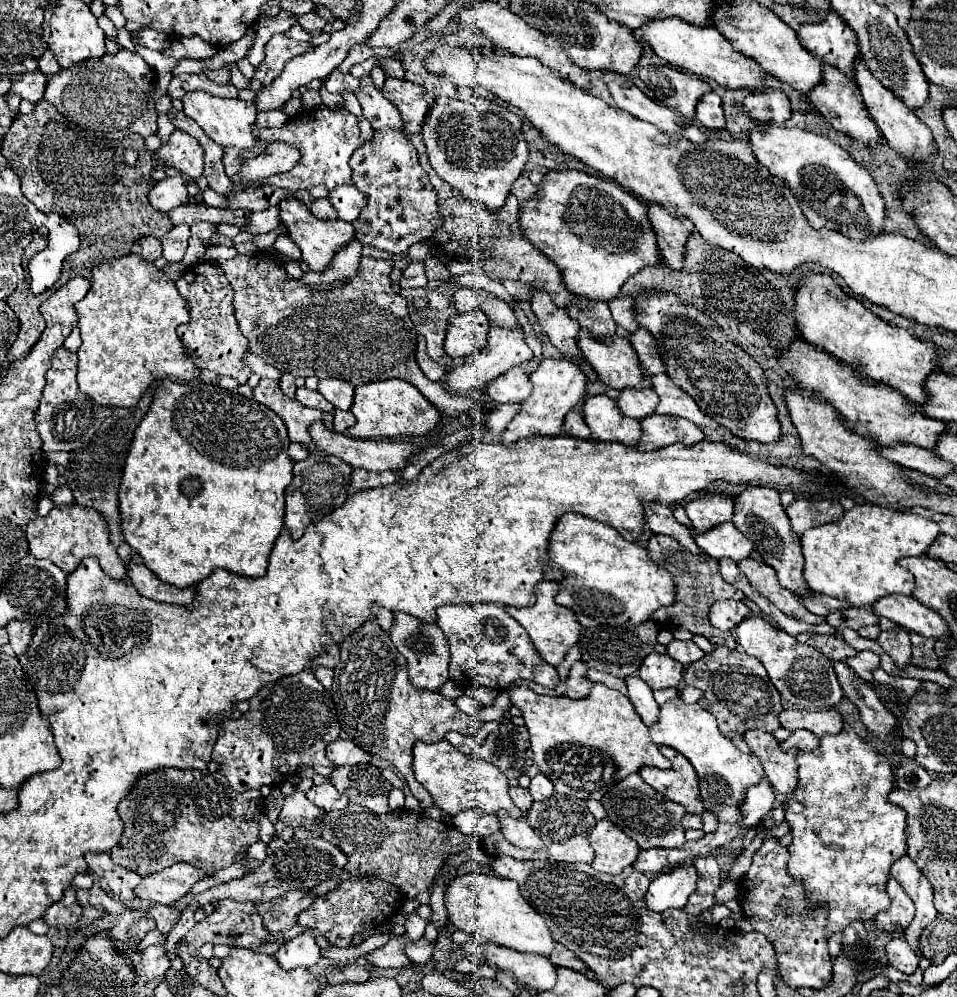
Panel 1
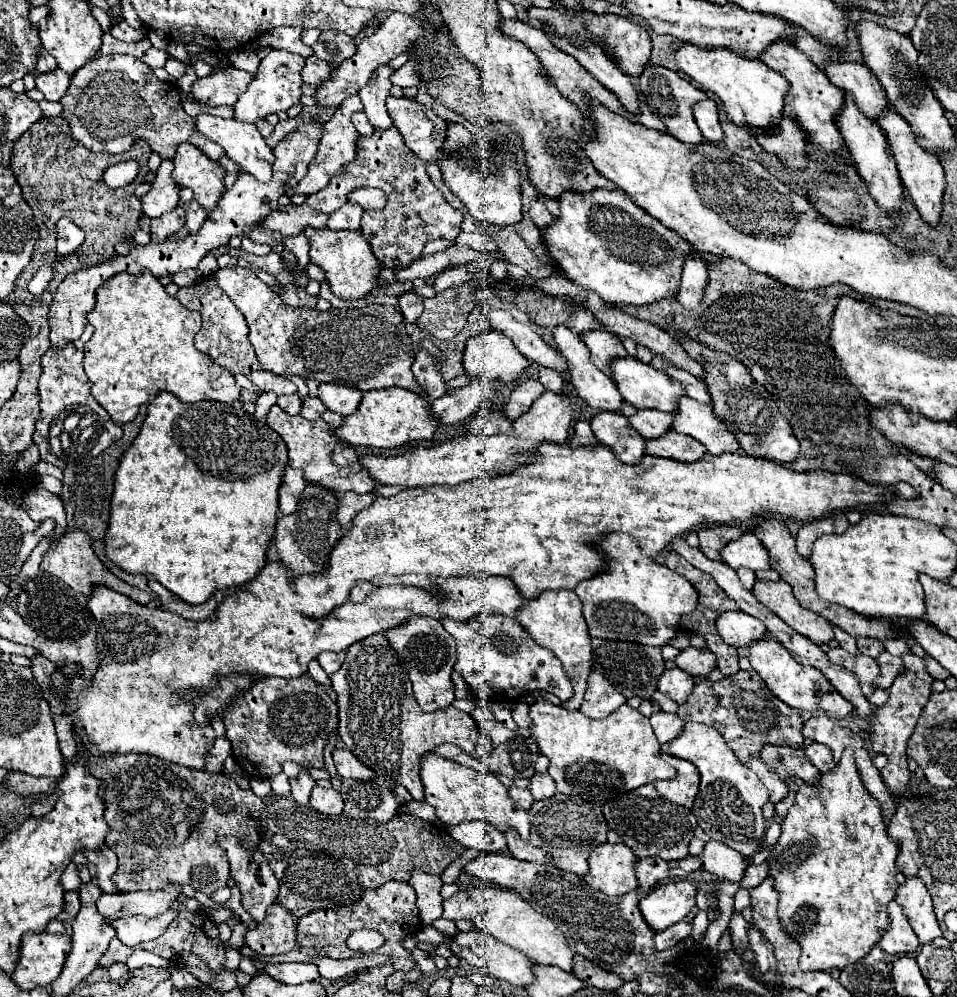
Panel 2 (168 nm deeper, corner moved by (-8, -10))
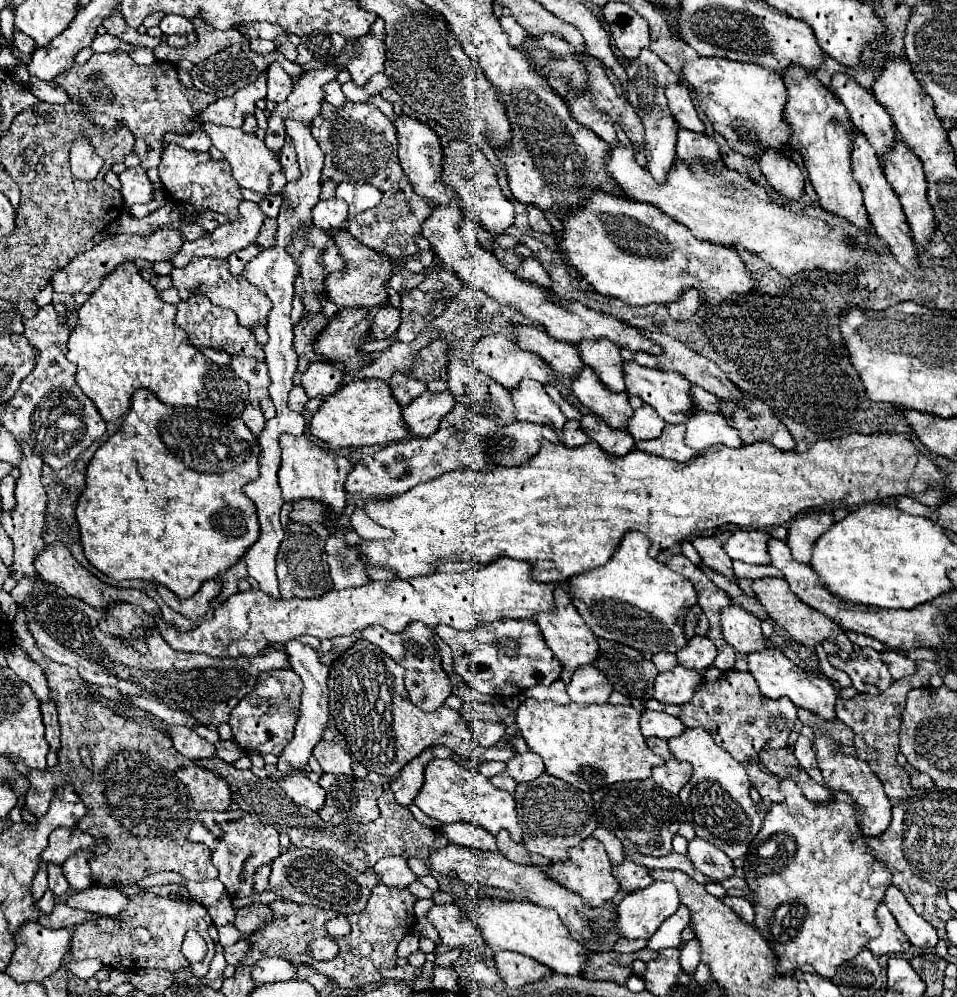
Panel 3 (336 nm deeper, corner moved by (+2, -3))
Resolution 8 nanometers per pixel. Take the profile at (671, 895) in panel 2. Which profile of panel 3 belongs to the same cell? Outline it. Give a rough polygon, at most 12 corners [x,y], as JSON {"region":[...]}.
{"region":[[673,883],[621,899],[615,931],[651,939],[677,909]]}

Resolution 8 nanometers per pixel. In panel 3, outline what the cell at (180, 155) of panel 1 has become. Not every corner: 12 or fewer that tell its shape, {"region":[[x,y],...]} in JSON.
{"region":[[165,145],[171,199],[229,221],[243,201],[227,161]]}

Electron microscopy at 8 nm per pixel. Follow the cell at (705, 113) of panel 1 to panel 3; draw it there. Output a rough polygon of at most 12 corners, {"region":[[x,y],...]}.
{"region":[[667,85],[665,97],[679,127],[703,133],[685,85]]}

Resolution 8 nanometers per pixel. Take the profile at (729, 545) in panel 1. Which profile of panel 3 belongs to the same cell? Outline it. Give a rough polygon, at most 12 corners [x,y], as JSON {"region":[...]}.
{"region":[[739,529],[725,543],[731,559],[769,565],[767,531]]}

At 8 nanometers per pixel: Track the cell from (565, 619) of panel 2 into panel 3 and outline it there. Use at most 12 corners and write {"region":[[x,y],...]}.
{"region":[[565,589],[537,625],[565,683],[597,659],[597,637]]}

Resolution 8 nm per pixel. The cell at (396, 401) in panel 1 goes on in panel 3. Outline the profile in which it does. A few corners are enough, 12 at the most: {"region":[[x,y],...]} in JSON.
{"region":[[381,379],[327,397],[309,433],[329,447],[387,445],[409,433]]}

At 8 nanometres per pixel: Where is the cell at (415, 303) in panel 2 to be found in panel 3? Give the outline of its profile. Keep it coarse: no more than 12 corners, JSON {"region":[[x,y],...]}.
{"region":[[391,305],[379,307],[369,339],[391,337],[401,323]]}

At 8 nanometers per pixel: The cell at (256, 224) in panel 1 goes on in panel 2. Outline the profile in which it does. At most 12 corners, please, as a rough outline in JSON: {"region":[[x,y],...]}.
{"region":[[397,128],[359,138],[357,158],[307,206],[335,212],[381,188],[361,232],[387,268],[453,242],[463,214],[435,188]]}

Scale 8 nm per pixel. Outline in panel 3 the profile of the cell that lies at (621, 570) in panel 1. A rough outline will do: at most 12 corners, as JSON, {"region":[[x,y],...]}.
{"region":[[629,531],[569,579],[601,639],[649,653],[687,645],[691,581]]}

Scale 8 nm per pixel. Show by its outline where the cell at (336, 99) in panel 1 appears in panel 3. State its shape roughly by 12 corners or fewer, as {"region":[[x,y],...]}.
{"region":[[277,61],[267,71],[267,97],[283,103],[293,79]]}

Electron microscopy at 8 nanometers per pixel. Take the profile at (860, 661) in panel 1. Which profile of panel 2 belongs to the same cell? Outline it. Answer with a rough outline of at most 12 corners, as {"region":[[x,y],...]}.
{"region":[[885,650],[877,656],[873,688],[891,688],[903,670],[901,658]]}

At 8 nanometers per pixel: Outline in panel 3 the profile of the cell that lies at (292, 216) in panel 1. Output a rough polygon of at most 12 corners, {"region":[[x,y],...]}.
{"region":[[337,229],[345,271],[325,279],[339,307],[389,303],[389,257]]}

